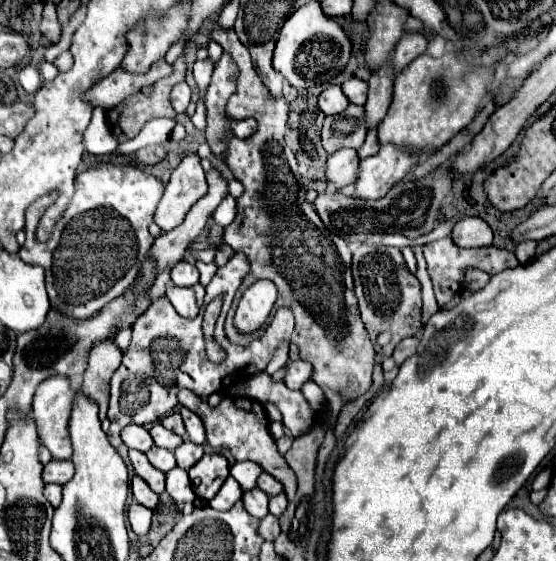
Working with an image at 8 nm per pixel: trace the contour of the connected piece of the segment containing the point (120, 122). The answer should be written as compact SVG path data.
M180 55L180 57L174 61L172 69L174 69L172 75L162 77L162 79L158 79L158 81L152 85L152 93L150 93L150 95L144 95L142 91L138 91L138 93L134 93L134 95L126 97L124 101L120 101L116 107L112 107L112 109L106 111L108 127L110 127L110 131L114 133L114 137L116 137L120 143L126 141L126 139L132 139L134 135L138 135L138 131L144 127L144 123L146 123L148 119L152 119L152 117L176 117L174 107L170 105L170 91L172 91L172 87L174 87L176 83L180 83L180 81L186 79L186 59L184 59L184 55Z

